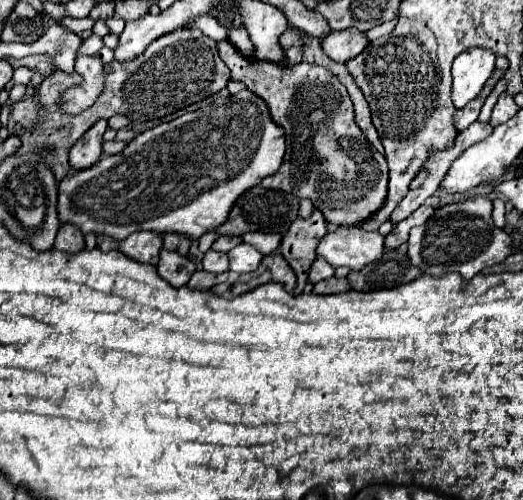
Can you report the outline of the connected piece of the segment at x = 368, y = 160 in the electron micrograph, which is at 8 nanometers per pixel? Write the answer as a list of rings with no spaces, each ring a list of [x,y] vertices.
[[[226,39],[218,41],[218,53],[228,65],[232,79],[242,81],[250,91],[258,93],[268,103],[274,121],[286,131],[284,161],[276,175],[262,181],[264,187],[310,199],[332,227],[356,225],[382,207],[388,189],[386,159],[354,123],[352,101],[338,77],[324,67],[304,61],[286,67],[250,61]]]

